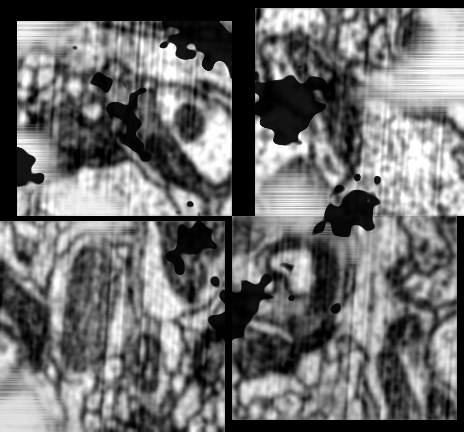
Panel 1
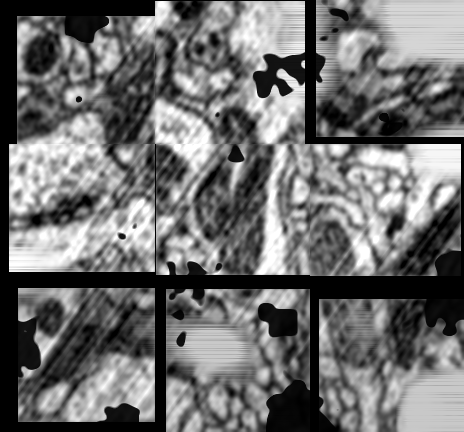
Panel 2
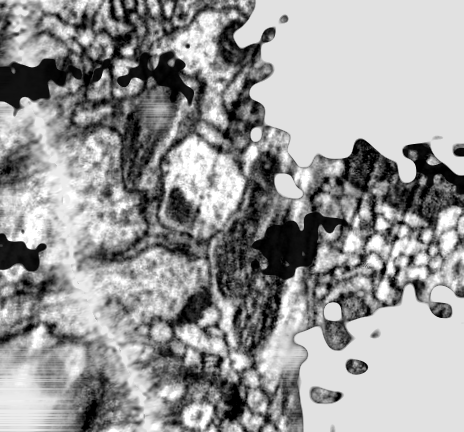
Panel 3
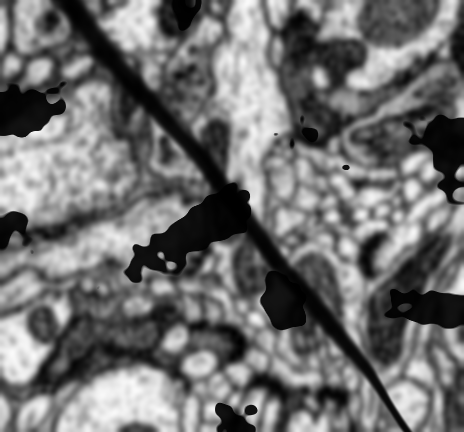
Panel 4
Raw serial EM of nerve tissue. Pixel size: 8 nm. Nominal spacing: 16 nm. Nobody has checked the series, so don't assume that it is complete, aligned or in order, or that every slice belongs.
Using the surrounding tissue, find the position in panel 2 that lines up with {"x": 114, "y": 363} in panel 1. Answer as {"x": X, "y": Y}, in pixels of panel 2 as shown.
{"x": 325, "y": 361}

